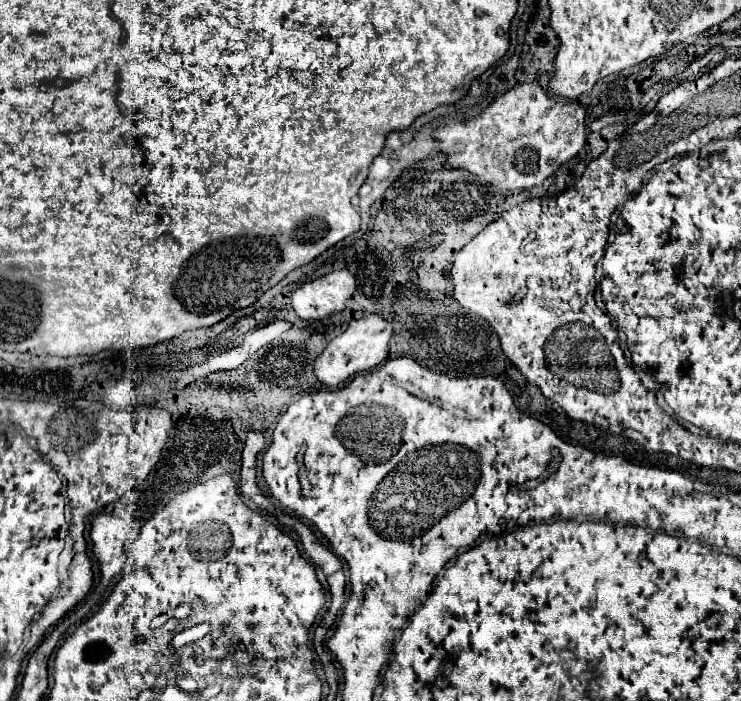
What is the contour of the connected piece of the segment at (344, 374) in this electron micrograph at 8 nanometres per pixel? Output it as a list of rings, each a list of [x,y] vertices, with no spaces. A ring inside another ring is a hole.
[[[377,314],[361,318],[361,320],[351,320],[347,330],[343,334],[339,334],[337,338],[333,338],[327,344],[327,348],[317,356],[317,360],[313,364],[317,380],[329,388],[337,388],[347,378],[373,370],[377,364],[381,364],[385,360],[389,338],[391,338],[391,324]]]

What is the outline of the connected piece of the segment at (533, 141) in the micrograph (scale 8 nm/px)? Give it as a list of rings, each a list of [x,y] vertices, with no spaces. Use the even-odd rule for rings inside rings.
[[[519,84],[507,94],[499,94],[491,106],[471,122],[449,122],[435,130],[435,138],[441,142],[441,152],[447,156],[451,166],[465,168],[479,176],[483,184],[491,184],[497,190],[523,192],[541,184],[557,168],[571,160],[585,144],[585,116],[587,108],[577,100],[557,100],[539,84]]]

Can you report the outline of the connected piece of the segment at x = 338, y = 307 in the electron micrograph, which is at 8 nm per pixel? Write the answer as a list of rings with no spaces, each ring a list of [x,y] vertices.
[[[337,270],[299,286],[291,300],[297,316],[305,322],[317,322],[345,310],[347,300],[357,290],[355,276],[349,270]]]

